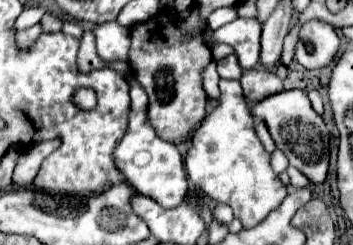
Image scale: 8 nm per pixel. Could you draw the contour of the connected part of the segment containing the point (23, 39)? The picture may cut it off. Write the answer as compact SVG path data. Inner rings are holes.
M36 24L36 26L28 28L28 30L18 32L18 34L16 34L16 46L18 46L18 50L20 50L20 52L30 50L30 48L36 44L38 36L40 36L40 24Z

